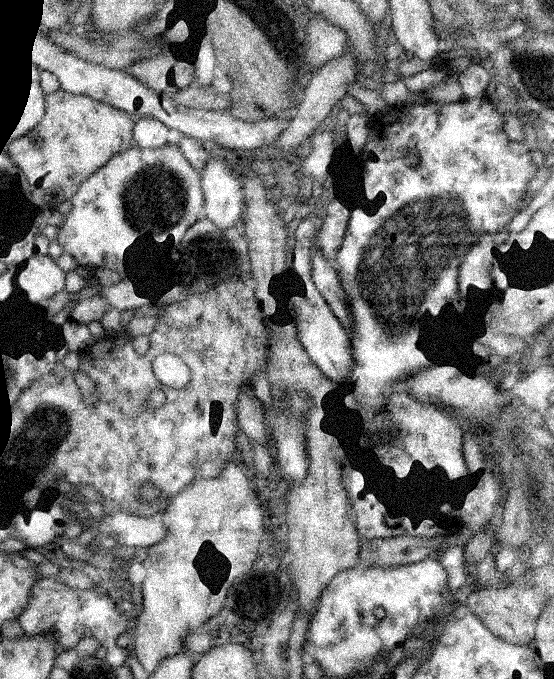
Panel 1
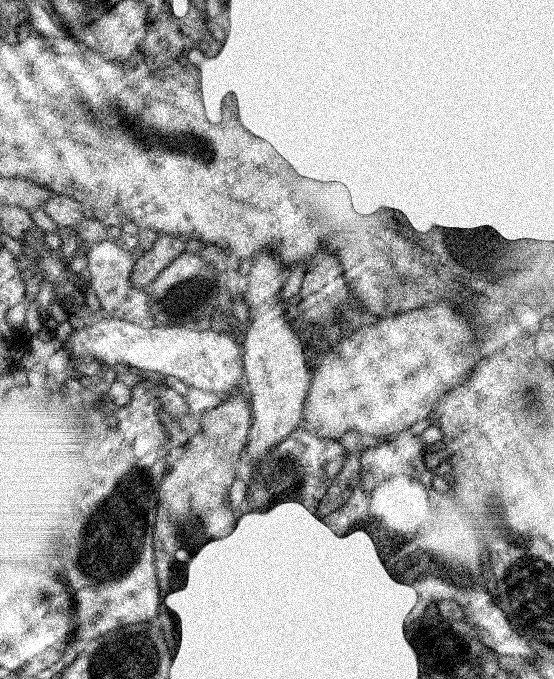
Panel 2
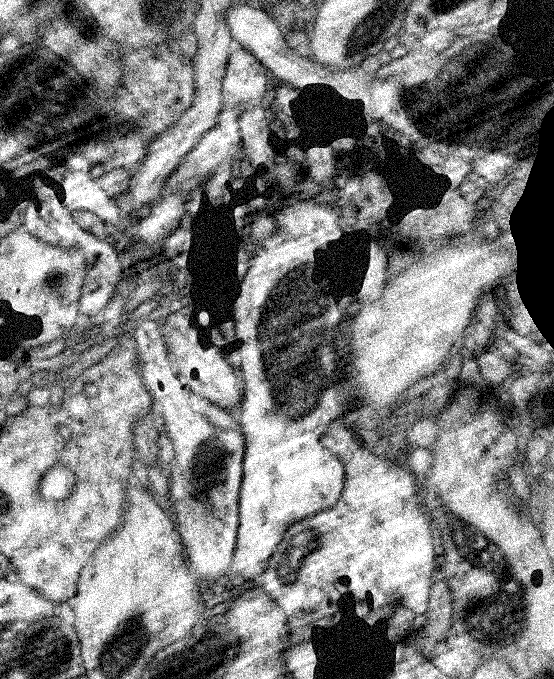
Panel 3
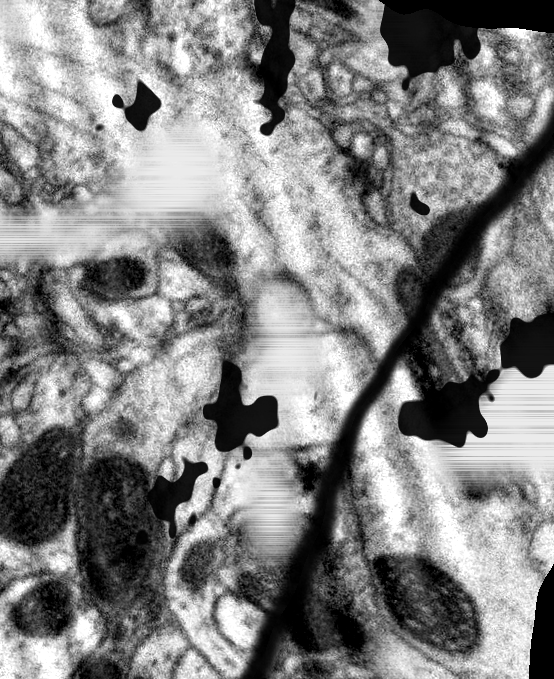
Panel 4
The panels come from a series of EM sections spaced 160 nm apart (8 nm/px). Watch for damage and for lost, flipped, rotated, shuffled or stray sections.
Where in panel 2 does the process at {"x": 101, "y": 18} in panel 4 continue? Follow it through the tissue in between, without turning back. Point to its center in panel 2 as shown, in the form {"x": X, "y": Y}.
{"x": 119, "y": 34}

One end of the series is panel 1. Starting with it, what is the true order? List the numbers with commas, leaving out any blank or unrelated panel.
1, 3, 2, 4

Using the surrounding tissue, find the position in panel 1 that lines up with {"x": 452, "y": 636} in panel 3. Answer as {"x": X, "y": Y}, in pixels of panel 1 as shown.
{"x": 512, "y": 604}

